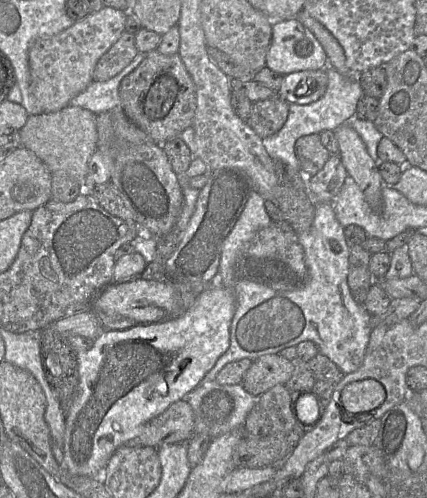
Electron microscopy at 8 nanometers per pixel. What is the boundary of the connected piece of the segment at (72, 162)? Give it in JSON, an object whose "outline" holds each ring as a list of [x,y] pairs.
{"outline":[[[67,106],[58,112],[29,115],[19,132],[22,147],[32,151],[52,174],[64,172],[81,187],[85,185],[89,160],[97,150],[96,114],[81,107]]]}

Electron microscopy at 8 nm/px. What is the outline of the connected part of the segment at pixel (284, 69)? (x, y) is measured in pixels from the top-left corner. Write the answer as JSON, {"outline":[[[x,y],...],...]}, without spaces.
{"outline":[[[295,17],[272,22],[272,40],[266,55],[268,68],[284,76],[329,67],[320,42]]]}

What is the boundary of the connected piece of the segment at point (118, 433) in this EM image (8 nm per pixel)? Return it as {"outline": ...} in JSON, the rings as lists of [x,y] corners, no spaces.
{"outline":[[[214,280],[195,299],[194,303],[183,313],[156,323],[136,324],[123,331],[104,331],[93,343],[91,349],[84,352],[76,352],[79,388],[75,399],[68,409],[65,417],[65,431],[61,446],[63,452],[63,465],[71,474],[98,477],[103,481],[103,469],[112,453],[131,439],[137,437],[143,426],[152,418],[165,411],[171,404],[183,399],[189,392],[197,388],[204,376],[210,371],[217,360],[228,350],[230,346],[230,327],[236,310],[236,296],[231,287],[219,284]]]}

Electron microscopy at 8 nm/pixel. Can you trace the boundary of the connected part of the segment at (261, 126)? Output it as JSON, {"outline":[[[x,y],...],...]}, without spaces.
{"outline":[[[278,95],[252,103],[247,124],[261,138],[276,134],[287,121],[289,104]]]}

